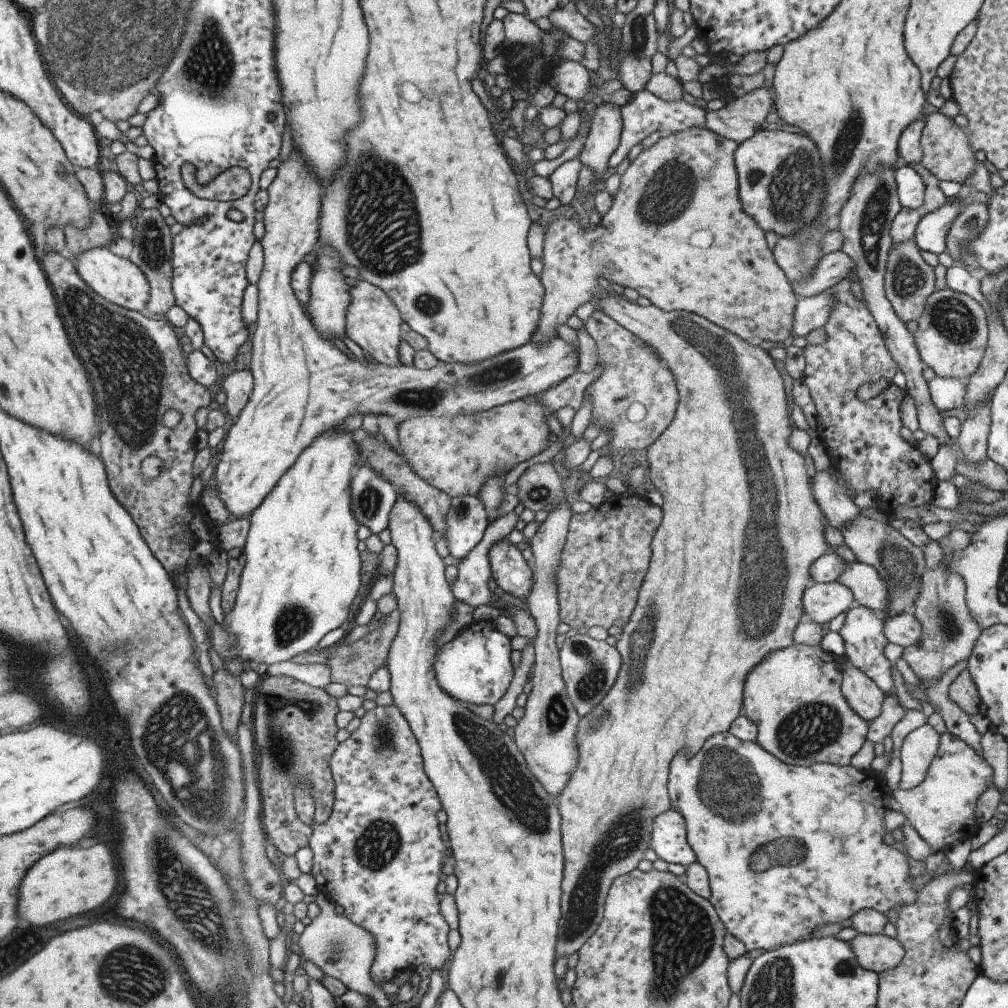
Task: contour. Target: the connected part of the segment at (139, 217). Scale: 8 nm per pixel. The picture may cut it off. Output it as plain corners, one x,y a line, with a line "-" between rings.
157,209
137,210
133,217
132,250
128,260
131,261
145,275
149,287
148,301
145,314
165,314
174,305
171,290
171,253
172,235
169,227

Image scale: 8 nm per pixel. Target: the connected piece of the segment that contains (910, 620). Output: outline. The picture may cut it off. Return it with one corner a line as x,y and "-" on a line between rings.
901,613
887,618
884,622
884,635
887,642
899,644
901,648
915,644
920,639
921,623
912,613

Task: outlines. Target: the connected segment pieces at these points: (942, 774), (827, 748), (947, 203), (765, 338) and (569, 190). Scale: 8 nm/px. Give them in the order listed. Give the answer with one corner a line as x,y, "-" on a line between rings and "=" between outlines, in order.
945,733
939,737
937,752
929,763
923,782
911,790
903,791
899,788
892,790
889,800
890,810
903,812
905,820
934,852
944,851
954,842
970,839
978,831
979,824
973,816
975,814
975,804
977,804
979,794
986,790
991,780
992,768
979,756
979,753
961,742
957,737
=
802,614
792,644
770,652
744,678
743,714
756,726
755,741
785,764
849,765
849,758
866,739
868,726
843,698
842,672
836,658
819,646
822,636
820,625
=
957,197
946,198
939,208
929,211
917,221
913,243
917,248
936,255
945,252
945,235
961,211
962,202
=
689,127
685,130
674,132
670,135
661,136
653,145
644,148
632,160
627,169
620,175
620,185
617,192
612,197
612,203
605,215
599,219
595,228
580,230
577,217
561,218
550,223
544,233
542,251
542,271
538,276
544,293
540,306
540,315
536,329
533,331
529,344
539,345
544,341
549,341
552,337
557,337
557,327
565,324
567,318
573,315
575,308
585,302
593,303
593,298
599,294
601,288
597,284
597,278
601,276
619,286
633,288
639,296
647,298
651,305
662,311
683,311
692,315
699,315
715,326
734,334
741,340
748,343
755,342
784,342
791,334
793,324
793,311
796,307
797,298
792,291
783,271
775,264
772,250
768,247
764,237
764,230
749,216
742,211
738,197
738,174
734,167
734,150
737,148
734,140
715,134
707,127
=
577,159
563,162
547,177
550,182
552,196
559,200
560,206
567,206
575,194
575,182
582,164

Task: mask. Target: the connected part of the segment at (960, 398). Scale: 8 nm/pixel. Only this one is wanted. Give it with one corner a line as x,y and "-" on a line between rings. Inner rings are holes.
937,375
927,383
928,393
938,412
951,412
964,408
966,386
959,379

